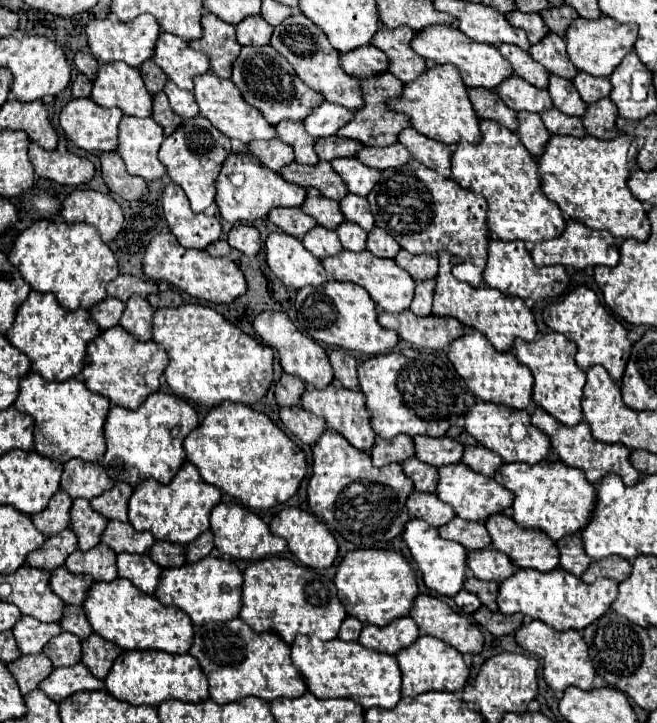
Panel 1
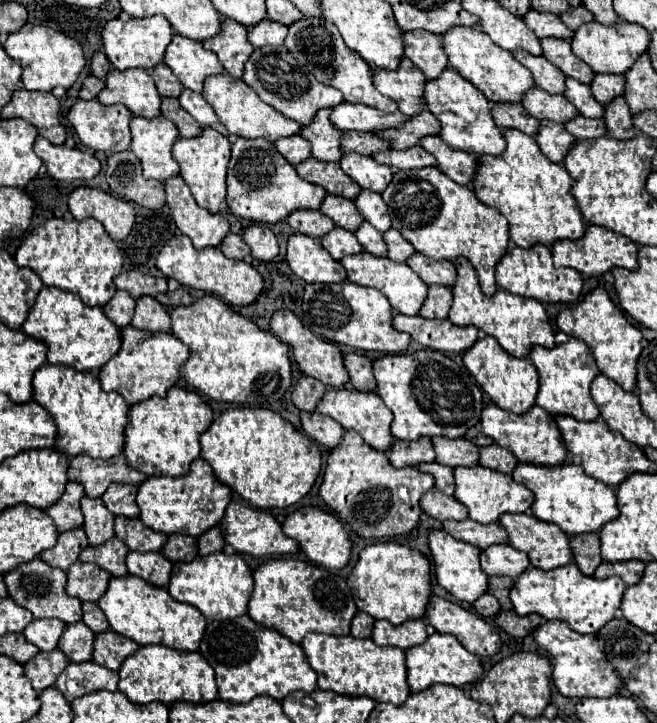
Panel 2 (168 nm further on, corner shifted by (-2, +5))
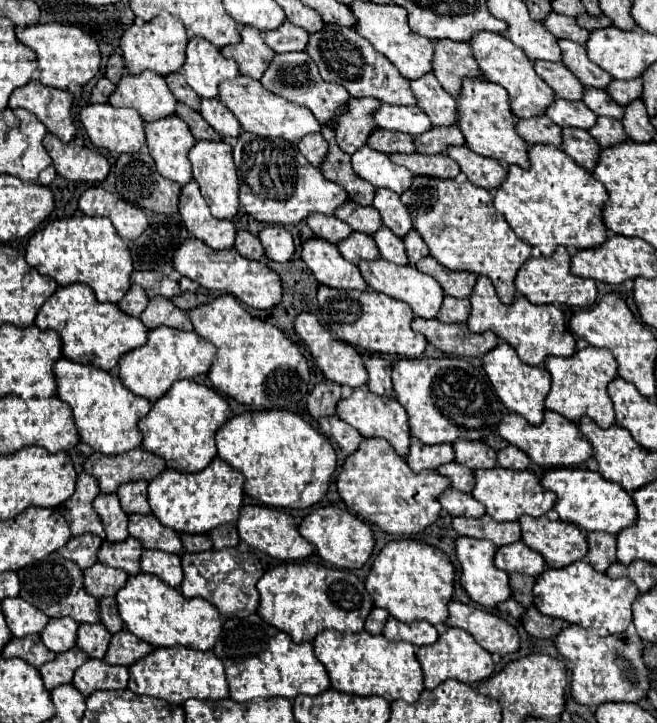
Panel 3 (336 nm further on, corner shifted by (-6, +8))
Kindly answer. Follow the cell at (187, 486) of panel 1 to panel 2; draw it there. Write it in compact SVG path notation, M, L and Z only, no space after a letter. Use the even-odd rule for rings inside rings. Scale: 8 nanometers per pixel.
M203 458L193 460L187 476L147 478L139 486L139 494L137 494L137 504L141 510L139 518L149 528L163 534L187 534L187 536L201 536L203 532L219 524L229 500L231 500L231 488L217 480L217 476L213 474L213 468Z

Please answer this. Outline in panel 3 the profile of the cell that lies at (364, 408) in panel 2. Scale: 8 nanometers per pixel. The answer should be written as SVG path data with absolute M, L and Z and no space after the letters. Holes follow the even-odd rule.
M357 387L357 389L353 389L351 397L339 401L335 415L339 419L343 419L345 423L349 423L351 427L355 427L363 437L387 439L391 443L391 447L395 449L395 453L399 453L401 457L405 457L409 453L411 435L409 435L409 425L407 425L407 413L395 397L381 397L381 395L375 395L367 389L363 391L361 387Z

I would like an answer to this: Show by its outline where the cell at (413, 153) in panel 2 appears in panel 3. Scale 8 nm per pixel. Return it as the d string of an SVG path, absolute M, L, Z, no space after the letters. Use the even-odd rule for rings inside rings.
M393 153L389 159L415 175L433 175L433 177L457 177L459 165L447 153L435 155L419 155L419 153Z

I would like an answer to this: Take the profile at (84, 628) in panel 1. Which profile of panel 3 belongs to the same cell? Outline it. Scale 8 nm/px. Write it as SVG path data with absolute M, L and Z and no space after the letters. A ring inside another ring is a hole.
M115 597L99 599L99 621L107 627L109 633L117 633L123 629L123 621L117 613L117 601Z

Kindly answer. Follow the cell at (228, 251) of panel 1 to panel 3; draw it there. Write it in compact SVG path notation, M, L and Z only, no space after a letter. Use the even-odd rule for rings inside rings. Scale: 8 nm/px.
M237 231L237 239L235 239L233 247L247 259L261 259L263 257L263 245L261 245L259 237L249 231Z

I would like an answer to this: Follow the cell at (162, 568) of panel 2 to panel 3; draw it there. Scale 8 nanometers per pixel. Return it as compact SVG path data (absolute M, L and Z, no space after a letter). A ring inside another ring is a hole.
M151 549L141 555L141 571L157 575L163 583L167 583L171 587L177 587L183 579L179 555L165 553L159 549Z

